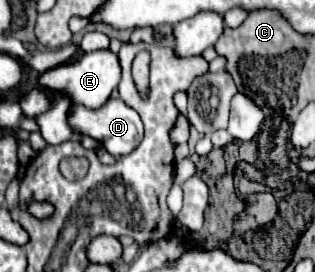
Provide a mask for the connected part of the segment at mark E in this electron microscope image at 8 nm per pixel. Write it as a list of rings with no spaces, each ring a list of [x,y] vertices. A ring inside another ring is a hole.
[[[99,49],[99,51],[85,53],[75,63],[61,65],[61,67],[55,67],[55,69],[43,73],[39,81],[47,89],[61,91],[61,93],[69,95],[73,105],[85,105],[89,109],[99,109],[109,99],[109,95],[117,87],[119,79],[121,79],[121,67],[119,67],[117,55],[113,51],[109,51],[109,49]]]

